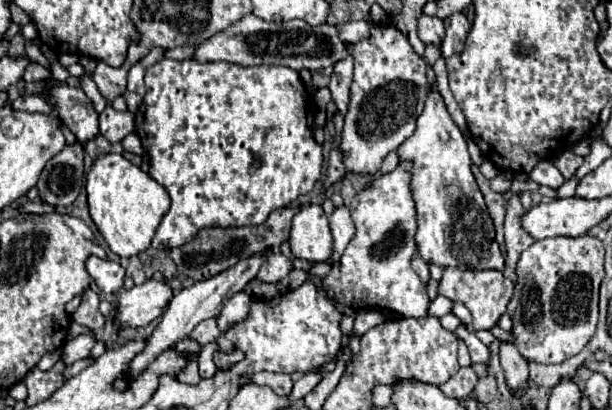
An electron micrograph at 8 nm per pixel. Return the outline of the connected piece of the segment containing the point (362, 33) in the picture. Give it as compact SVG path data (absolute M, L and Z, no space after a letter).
M349 21L349 23L343 23L343 25L337 23L337 27L341 27L341 41L357 43L359 39L369 37L371 23L367 23L367 21Z

